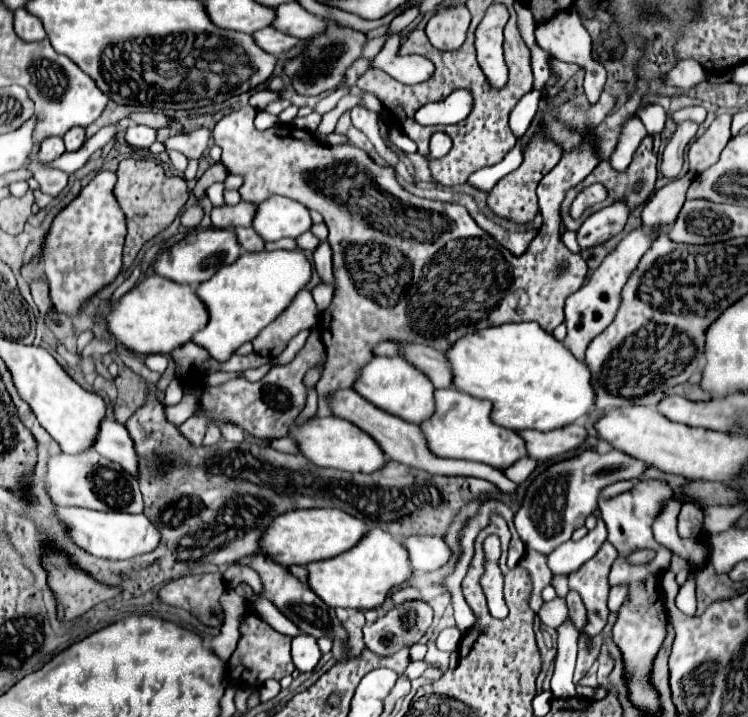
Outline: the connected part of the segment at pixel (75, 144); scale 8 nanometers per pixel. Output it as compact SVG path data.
M74 126L74 128L70 128L70 130L64 134L64 142L66 142L66 150L68 150L68 152L78 150L84 140L86 140L86 136L84 136L84 128L82 128L82 126Z

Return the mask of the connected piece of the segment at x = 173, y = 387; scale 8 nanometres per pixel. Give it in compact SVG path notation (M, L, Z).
M173 379L165 391L164 404L176 405L178 404L184 395L183 384L181 381Z

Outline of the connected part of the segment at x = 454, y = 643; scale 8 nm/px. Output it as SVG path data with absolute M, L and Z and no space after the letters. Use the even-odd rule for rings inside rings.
M446 628L440 632L440 636L436 638L436 646L440 650L446 650L446 652L456 652L460 648L460 640L462 640L462 632L458 628Z

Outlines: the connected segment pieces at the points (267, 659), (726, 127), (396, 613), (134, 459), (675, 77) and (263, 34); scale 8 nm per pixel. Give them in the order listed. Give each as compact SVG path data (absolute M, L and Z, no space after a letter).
M254 612L242 614L242 618L240 618L238 648L234 650L234 654L226 662L226 670L230 672L230 680L234 684L238 684L238 686L258 688L258 686L262 686L270 678L282 680L284 676L292 674L294 672L294 664L292 664L292 658L290 658L290 642L292 642L290 636L284 636L284 634L276 632L274 628L270 628Z
M730 114L718 116L708 128L708 132L690 144L688 162L692 176L700 175L718 161L730 138L730 120L732 120Z
M406 602L392 608L374 624L364 626L366 648L378 656L392 656L402 648L412 648L430 628L432 608L424 602Z
M106 418L104 424L100 426L100 436L96 438L94 450L100 452L104 458L120 464L134 478L140 476L136 444L124 424Z
M680 60L670 70L666 80L668 80L668 84L678 86L678 88L690 88L690 86L706 80L706 72L704 72L704 68L700 68L700 64L696 60Z
M268 26L268 28L260 30L260 32L254 32L252 36L254 36L256 44L260 44L260 48L264 48L266 52L272 52L272 54L282 54L282 52L292 50L292 48L296 48L300 44L298 38L284 34L274 26Z

